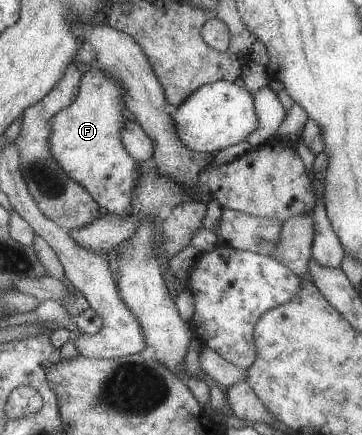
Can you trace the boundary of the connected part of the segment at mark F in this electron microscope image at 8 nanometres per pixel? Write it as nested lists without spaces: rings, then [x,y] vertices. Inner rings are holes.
[[[93,66],[89,72],[83,75],[79,98],[69,107],[65,107],[58,115],[51,119],[51,151],[59,165],[67,169],[67,173],[79,181],[83,187],[89,189],[89,193],[95,197],[95,200],[101,207],[105,207],[109,214],[129,215],[133,209],[133,193],[139,185],[139,171],[141,167],[139,161],[127,151],[127,145],[123,143],[123,129],[125,123],[129,123],[129,118],[125,114],[129,107],[125,105],[127,101],[127,89],[109,77],[103,69]]]

